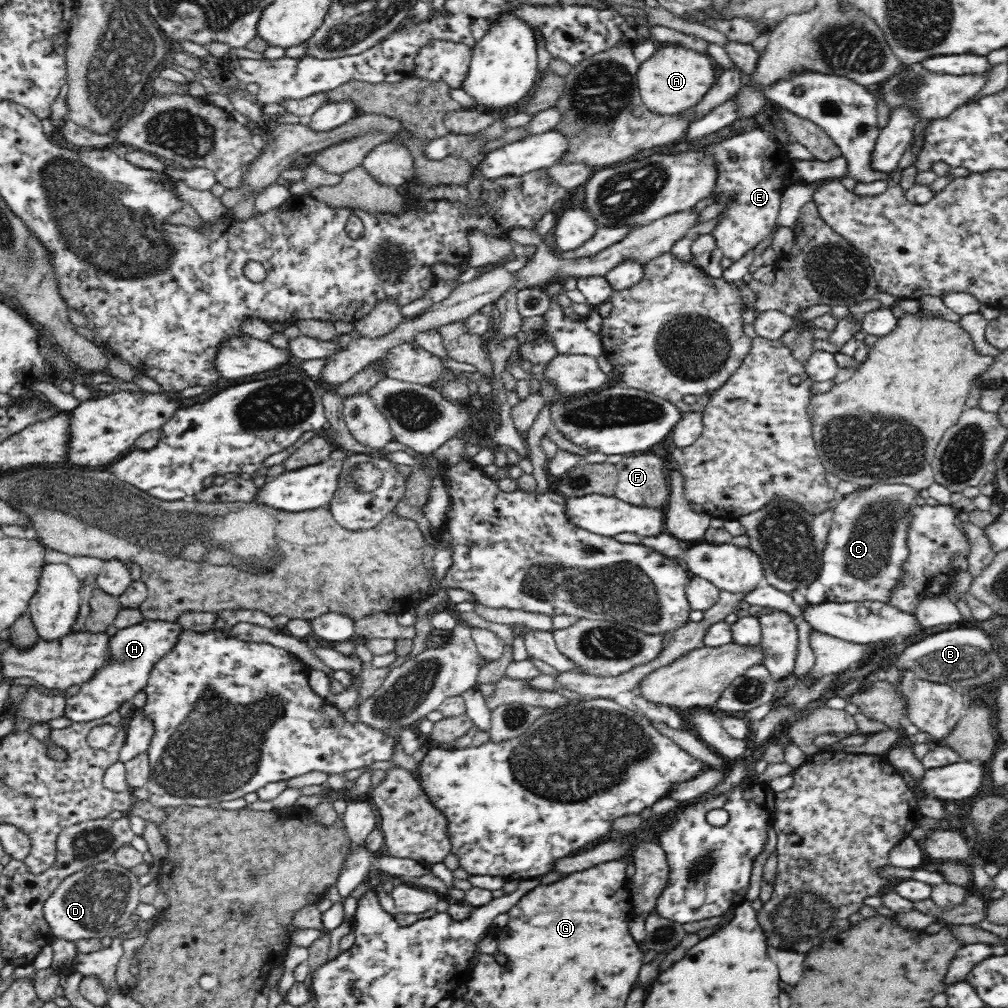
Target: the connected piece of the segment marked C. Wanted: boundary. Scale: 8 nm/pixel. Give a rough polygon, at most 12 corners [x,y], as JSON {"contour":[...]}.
{"contour":[[860,488],[834,504],[809,604],[886,603],[919,490]]}

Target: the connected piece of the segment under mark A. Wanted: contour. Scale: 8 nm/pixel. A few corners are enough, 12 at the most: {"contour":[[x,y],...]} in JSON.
{"contour":[[662,45],[639,64],[641,103],[678,116],[716,80],[706,54]]}

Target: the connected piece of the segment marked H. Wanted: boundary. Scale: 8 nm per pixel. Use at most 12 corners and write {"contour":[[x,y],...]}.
{"contour":[[144,620],[108,639],[108,660],[67,698],[74,723],[145,692],[180,623]]}

